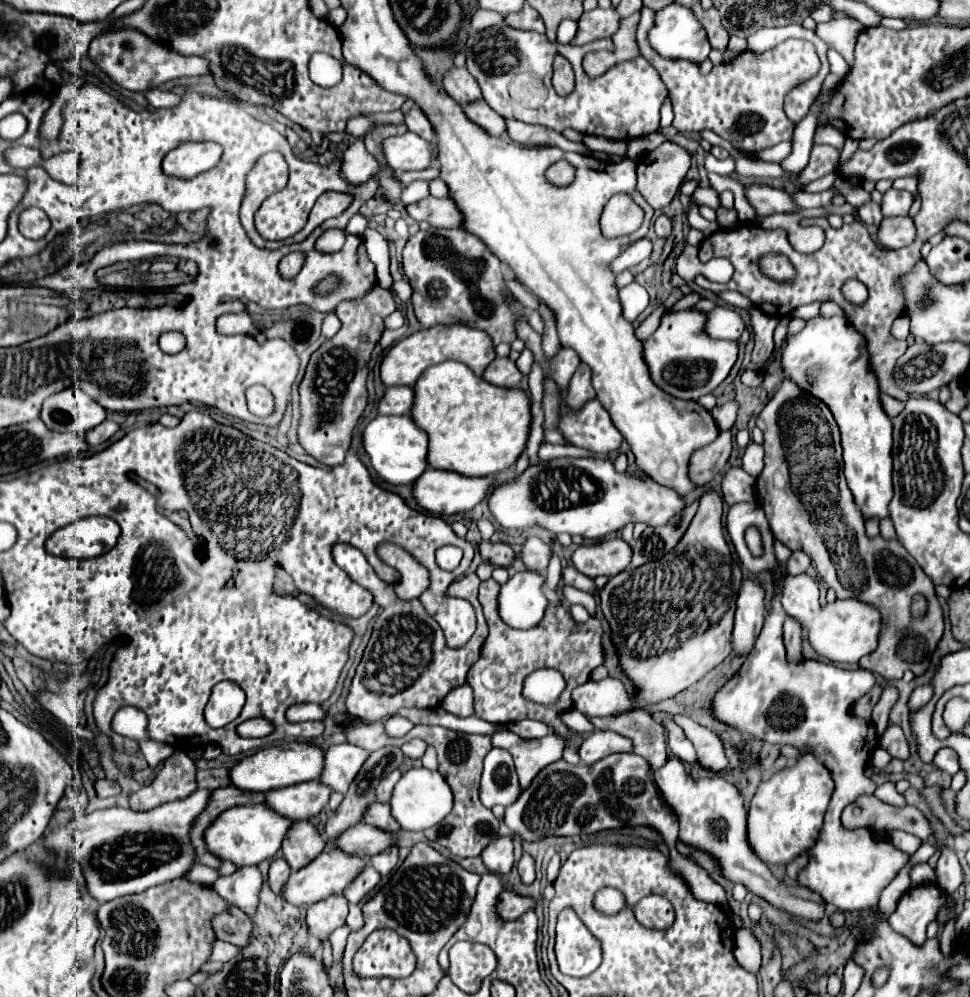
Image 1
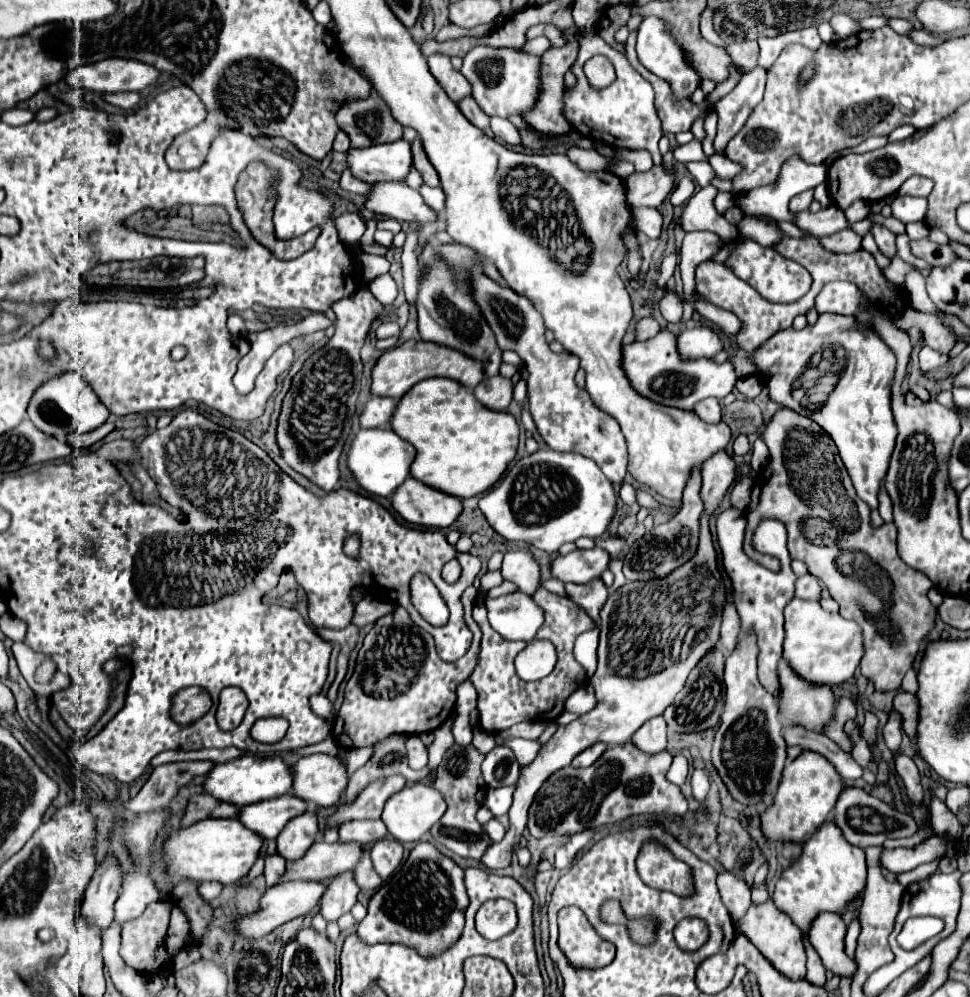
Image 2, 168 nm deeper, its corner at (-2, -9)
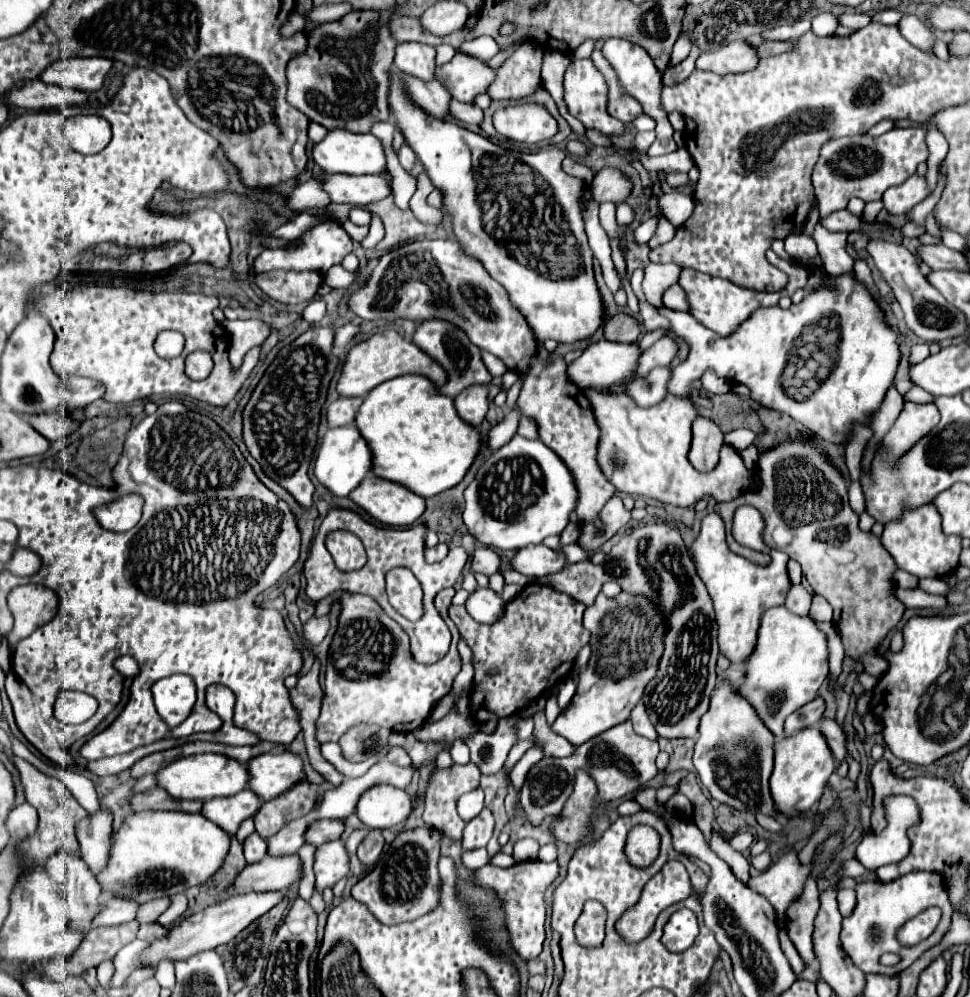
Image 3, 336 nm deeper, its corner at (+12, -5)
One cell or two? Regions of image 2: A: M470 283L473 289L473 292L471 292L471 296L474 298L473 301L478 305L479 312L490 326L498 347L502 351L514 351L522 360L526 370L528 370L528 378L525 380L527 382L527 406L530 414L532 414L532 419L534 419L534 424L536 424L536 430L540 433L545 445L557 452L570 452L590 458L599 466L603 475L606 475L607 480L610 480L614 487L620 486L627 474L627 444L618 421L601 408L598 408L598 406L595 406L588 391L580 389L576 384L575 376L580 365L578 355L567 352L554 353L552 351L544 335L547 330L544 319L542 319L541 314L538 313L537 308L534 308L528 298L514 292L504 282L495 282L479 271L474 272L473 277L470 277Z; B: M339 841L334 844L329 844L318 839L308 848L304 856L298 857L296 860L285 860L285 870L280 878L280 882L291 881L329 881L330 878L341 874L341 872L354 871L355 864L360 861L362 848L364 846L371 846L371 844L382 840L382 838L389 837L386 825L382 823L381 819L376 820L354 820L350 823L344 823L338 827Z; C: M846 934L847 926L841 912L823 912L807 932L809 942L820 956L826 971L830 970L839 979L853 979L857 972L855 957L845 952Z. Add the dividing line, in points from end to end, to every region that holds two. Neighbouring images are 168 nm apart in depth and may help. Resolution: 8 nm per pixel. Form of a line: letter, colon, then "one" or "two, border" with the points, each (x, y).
A: one
B: two, border (338, 841), (359, 842), (363, 846)
C: one

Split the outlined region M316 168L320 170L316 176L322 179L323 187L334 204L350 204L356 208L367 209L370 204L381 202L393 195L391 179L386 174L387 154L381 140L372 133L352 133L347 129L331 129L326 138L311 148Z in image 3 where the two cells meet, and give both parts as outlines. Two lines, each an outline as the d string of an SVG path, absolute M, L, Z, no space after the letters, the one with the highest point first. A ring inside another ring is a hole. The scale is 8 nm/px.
M331 129L326 138L311 148L318 170L325 173L351 175L386 174L387 154L381 140L372 133L352 133L347 129Z
M346 173L316 174L334 204L350 204L367 209L370 204L381 202L393 195L388 174L351 175Z

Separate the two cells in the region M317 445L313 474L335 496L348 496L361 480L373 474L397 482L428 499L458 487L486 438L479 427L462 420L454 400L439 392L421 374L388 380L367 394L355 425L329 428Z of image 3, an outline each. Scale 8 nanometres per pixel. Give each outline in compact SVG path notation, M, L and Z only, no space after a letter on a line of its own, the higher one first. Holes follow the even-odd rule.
M421 374L398 376L374 388L359 406L355 425L372 450L372 474L406 486L425 499L458 487L470 466L475 463L478 452L486 445L486 438L480 434L479 427L462 420L456 411L454 400L439 392L436 384Z
M356 425L329 428L324 433L317 445L313 474L333 495L349 497L353 489L360 485L361 480L373 473L372 450Z

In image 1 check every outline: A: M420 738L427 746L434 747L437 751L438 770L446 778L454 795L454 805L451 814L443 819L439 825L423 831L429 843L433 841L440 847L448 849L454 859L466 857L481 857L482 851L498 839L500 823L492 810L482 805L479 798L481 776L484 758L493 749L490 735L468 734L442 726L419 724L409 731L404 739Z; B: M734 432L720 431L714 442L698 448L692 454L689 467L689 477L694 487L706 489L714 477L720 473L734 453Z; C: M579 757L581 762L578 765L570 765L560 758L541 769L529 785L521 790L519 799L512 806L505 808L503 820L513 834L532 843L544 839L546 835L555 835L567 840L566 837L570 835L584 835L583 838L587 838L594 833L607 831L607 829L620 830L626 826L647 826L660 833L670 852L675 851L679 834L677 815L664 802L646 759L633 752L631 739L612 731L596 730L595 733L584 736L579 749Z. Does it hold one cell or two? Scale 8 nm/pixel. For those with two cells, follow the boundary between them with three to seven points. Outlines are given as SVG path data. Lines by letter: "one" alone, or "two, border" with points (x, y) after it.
A: one
B: one
C: two, border (632, 752), (609, 754), (592, 764), (580, 762)

